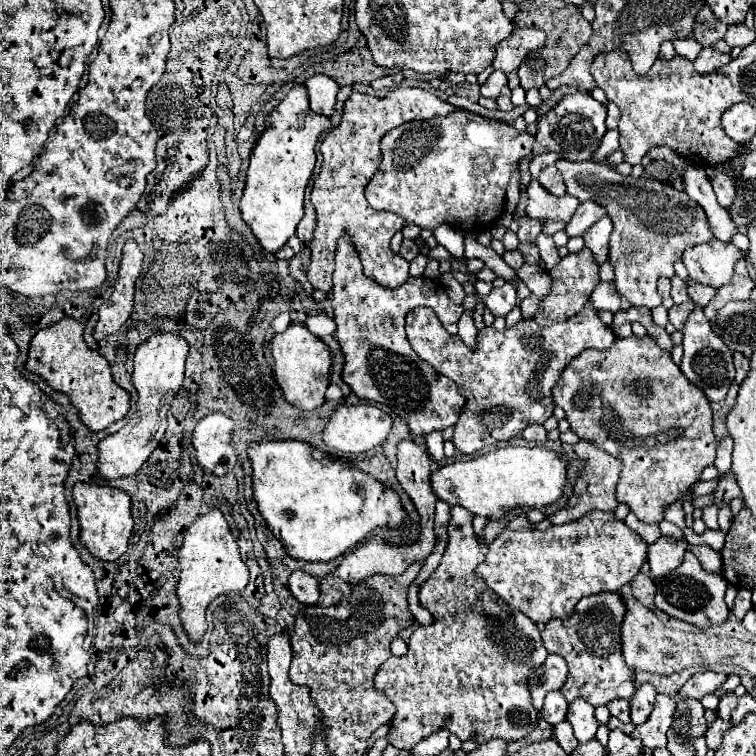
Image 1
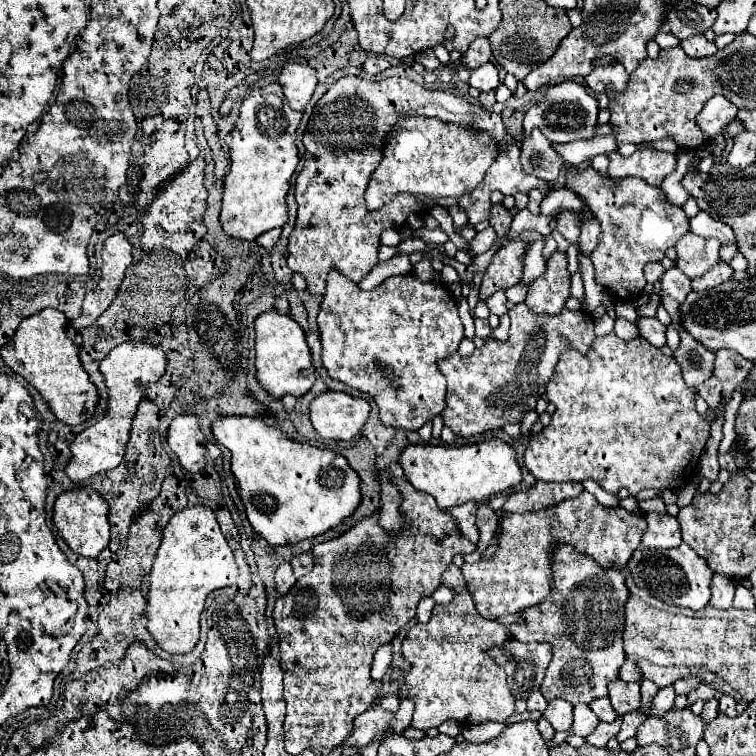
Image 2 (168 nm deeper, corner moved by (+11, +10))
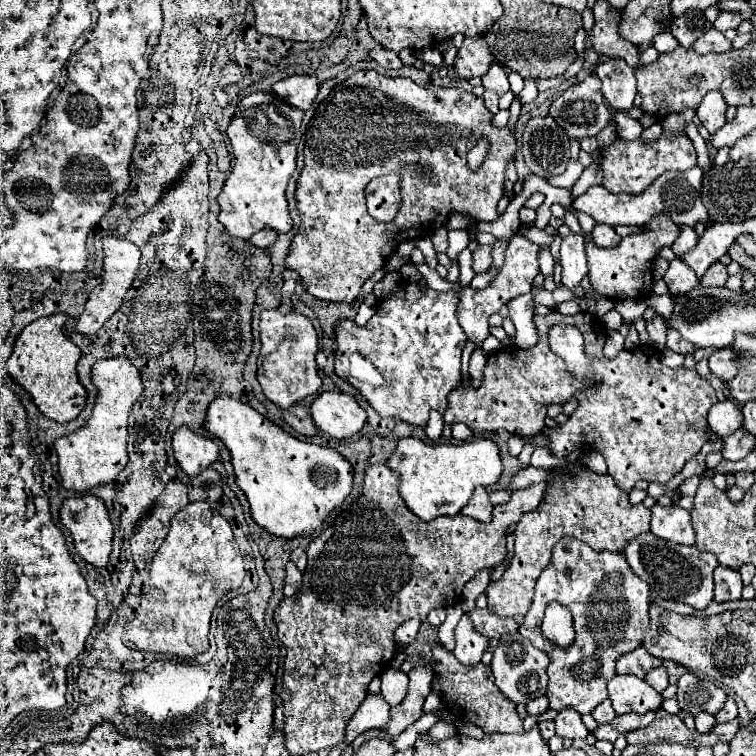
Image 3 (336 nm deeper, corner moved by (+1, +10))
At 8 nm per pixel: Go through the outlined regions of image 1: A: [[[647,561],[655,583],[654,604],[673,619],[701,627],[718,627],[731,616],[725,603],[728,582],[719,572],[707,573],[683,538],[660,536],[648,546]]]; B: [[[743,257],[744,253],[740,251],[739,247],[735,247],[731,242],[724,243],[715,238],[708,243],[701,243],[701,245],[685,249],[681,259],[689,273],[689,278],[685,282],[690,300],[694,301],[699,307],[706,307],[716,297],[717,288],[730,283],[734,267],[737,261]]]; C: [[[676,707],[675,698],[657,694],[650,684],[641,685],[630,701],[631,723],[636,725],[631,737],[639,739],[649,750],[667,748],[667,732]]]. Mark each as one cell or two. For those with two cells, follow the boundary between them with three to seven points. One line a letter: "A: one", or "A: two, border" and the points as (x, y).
A: two, border (688, 546), (684, 550), (681, 562), (677, 567), (654, 580)
B: two, border (689, 278), (700, 284), (716, 288)
C: two, border (657, 694), (649, 715), (636, 726)

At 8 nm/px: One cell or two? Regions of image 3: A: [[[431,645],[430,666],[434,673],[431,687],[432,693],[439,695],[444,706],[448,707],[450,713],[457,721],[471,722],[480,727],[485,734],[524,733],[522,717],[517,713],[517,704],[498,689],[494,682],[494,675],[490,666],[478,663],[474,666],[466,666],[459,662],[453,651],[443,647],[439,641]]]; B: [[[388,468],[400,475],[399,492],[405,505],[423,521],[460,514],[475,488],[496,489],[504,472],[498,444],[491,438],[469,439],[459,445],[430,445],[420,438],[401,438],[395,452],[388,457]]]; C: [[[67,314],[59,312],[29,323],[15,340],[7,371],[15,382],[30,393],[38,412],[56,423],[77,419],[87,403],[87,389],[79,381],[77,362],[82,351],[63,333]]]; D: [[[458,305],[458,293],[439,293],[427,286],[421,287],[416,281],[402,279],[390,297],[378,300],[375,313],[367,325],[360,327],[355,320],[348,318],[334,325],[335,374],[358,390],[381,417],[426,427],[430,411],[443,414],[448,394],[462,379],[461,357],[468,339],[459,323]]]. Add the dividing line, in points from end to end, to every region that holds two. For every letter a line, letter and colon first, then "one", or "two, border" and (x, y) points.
A: one
B: one
C: one
D: one

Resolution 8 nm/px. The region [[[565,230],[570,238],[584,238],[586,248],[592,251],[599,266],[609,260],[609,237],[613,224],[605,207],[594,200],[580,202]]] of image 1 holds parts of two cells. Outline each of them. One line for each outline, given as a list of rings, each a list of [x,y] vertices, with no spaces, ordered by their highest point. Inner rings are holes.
[[[594,200],[580,202],[576,212],[572,216],[570,223],[566,224],[565,232],[568,237],[583,237],[592,224],[597,223],[599,219],[607,216],[605,207],[602,207]]]
[[[605,216],[594,223],[584,232],[584,243],[592,251],[597,264],[602,265],[609,260],[609,237],[612,234],[613,224],[610,217]]]

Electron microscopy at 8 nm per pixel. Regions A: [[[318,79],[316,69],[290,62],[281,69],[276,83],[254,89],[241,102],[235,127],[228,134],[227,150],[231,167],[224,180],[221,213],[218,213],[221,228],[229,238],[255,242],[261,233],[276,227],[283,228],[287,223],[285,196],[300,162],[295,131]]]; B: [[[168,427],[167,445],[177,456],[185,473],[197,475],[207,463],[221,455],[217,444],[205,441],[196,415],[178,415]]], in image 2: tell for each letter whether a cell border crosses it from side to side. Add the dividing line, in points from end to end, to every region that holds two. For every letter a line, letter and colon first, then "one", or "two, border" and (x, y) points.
A: two, border (276, 81), (281, 87), (281, 94), (288, 105), (301, 112)
B: one

